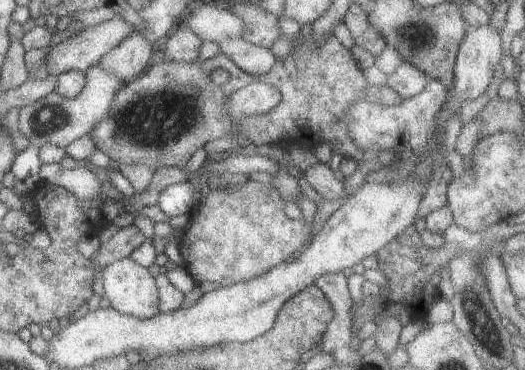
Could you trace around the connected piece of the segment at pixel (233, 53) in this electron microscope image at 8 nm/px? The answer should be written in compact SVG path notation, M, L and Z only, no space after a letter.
M241 37L221 39L216 44L221 55L226 56L237 68L252 75L262 77L276 60L270 48L252 45Z

